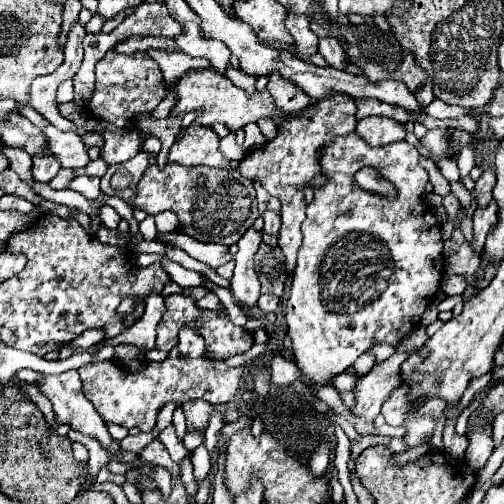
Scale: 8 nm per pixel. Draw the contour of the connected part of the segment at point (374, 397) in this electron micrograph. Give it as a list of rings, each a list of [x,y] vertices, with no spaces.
[[[393,354],[383,362],[377,362],[369,374],[361,376],[355,386],[355,406],[351,408],[351,414],[365,420],[375,422],[379,416],[381,404],[385,398],[401,384],[399,378],[399,366],[403,360],[409,358],[409,354]]]

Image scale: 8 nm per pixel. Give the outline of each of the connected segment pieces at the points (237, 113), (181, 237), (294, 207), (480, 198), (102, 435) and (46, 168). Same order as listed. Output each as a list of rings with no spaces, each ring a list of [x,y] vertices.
[[[199,68],[199,70],[187,70],[179,82],[175,82],[173,86],[165,86],[167,92],[177,94],[175,106],[171,108],[171,116],[175,118],[183,118],[189,112],[199,112],[197,120],[201,126],[211,126],[215,122],[223,122],[229,130],[237,132],[239,128],[243,128],[247,122],[257,122],[259,118],[273,118],[273,116],[283,116],[281,110],[277,110],[271,94],[267,90],[263,92],[255,92],[253,96],[247,96],[241,88],[237,88],[229,78],[223,78],[223,74],[219,74],[213,68]]]
[[[160,233],[160,240],[179,246],[189,256],[207,264],[209,268],[219,268],[219,266],[233,260],[233,254],[229,252],[227,246],[223,246],[223,244],[203,244],[203,242],[187,236],[187,234]]]
[[[335,94],[329,100],[317,100],[315,106],[309,112],[305,112],[301,118],[287,120],[281,124],[281,126],[289,126],[287,132],[277,134],[277,138],[269,140],[261,148],[249,150],[239,164],[239,174],[243,174],[243,178],[253,180],[253,182],[257,180],[271,196],[279,198],[279,202],[281,202],[281,228],[279,228],[277,240],[279,240],[279,248],[285,254],[289,276],[295,270],[299,242],[303,240],[301,224],[303,224],[305,210],[307,210],[303,190],[305,190],[307,182],[313,180],[315,176],[319,176],[323,170],[319,166],[319,154],[321,154],[323,146],[327,142],[331,142],[331,138],[347,136],[347,134],[355,132],[355,124],[357,124],[355,112],[357,112],[355,102],[347,94]]]
[[[485,170],[481,174],[481,178],[475,182],[475,198],[477,198],[477,208],[487,206],[493,198],[491,198],[491,188],[495,184],[495,172],[493,170]]]
[[[69,370],[69,372],[63,372],[63,374],[57,374],[57,376],[51,376],[51,374],[43,374],[43,378],[37,382],[39,390],[51,400],[53,404],[53,410],[55,410],[55,418],[59,424],[69,424],[73,430],[79,430],[87,436],[93,436],[97,438],[111,454],[121,454],[119,446],[117,446],[117,440],[113,440],[105,428],[105,422],[103,418],[97,414],[97,410],[93,408],[93,404],[83,396],[83,388],[81,388],[81,380],[79,380],[79,374],[77,370]]]
[[[49,148],[47,154],[39,154],[39,158],[33,158],[33,178],[39,182],[49,182],[59,170],[59,158],[53,158]]]

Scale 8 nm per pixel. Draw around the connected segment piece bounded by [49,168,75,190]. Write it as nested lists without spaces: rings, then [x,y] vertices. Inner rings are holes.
[[[61,170],[51,182],[49,182],[49,186],[53,188],[53,190],[61,190],[61,188],[67,188],[67,184],[71,182],[75,178],[75,174],[73,174],[73,170]]]

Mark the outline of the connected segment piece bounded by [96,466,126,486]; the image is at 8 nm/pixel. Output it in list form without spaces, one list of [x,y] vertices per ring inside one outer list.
[[[104,466],[97,475],[97,483],[112,482],[122,486],[126,482],[126,478],[119,478],[117,475],[111,473],[106,466]]]

